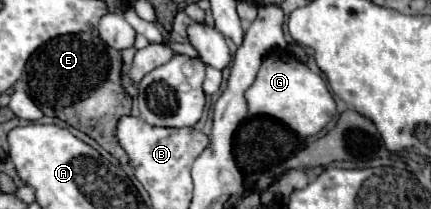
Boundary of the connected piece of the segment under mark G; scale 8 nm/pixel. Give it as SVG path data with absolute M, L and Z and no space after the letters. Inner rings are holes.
M281 55L265 57L257 73L255 83L245 91L245 99L251 115L269 115L287 123L299 137L309 137L319 133L335 115L335 101L321 79L307 65L289 55L285 61Z

